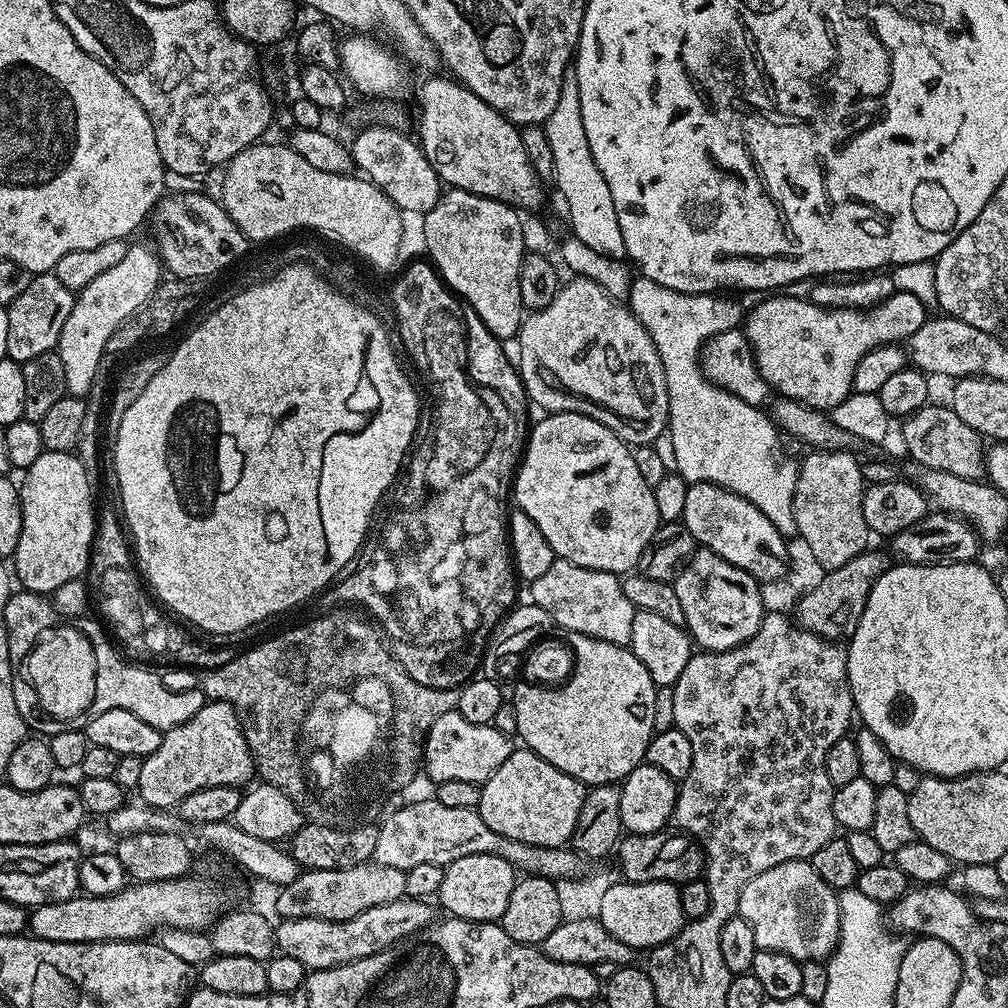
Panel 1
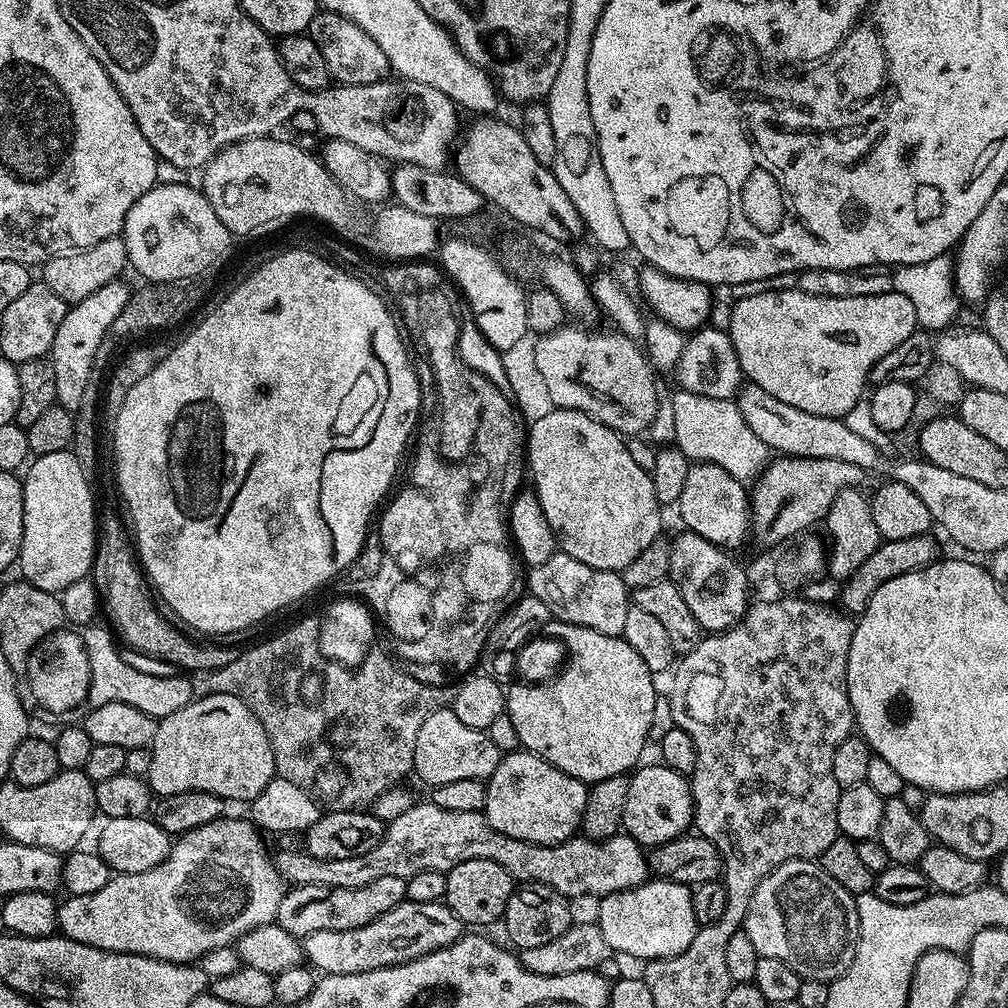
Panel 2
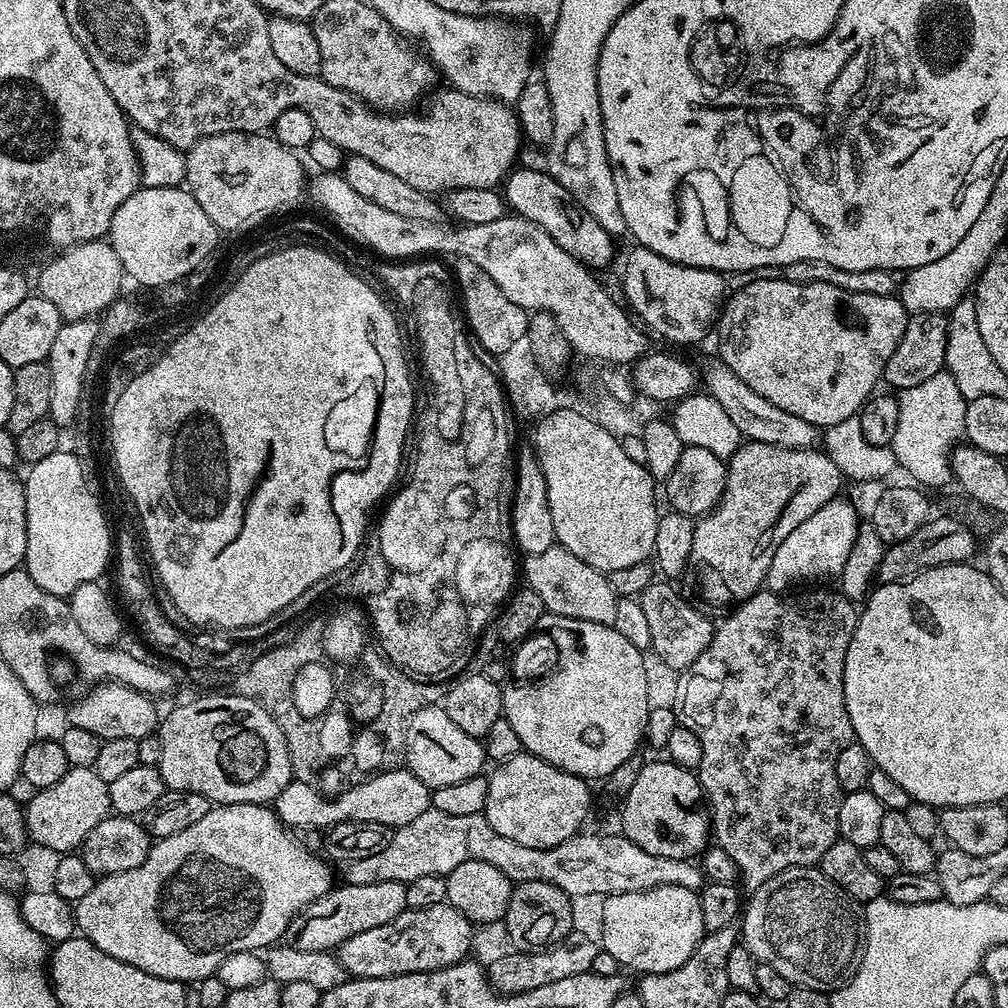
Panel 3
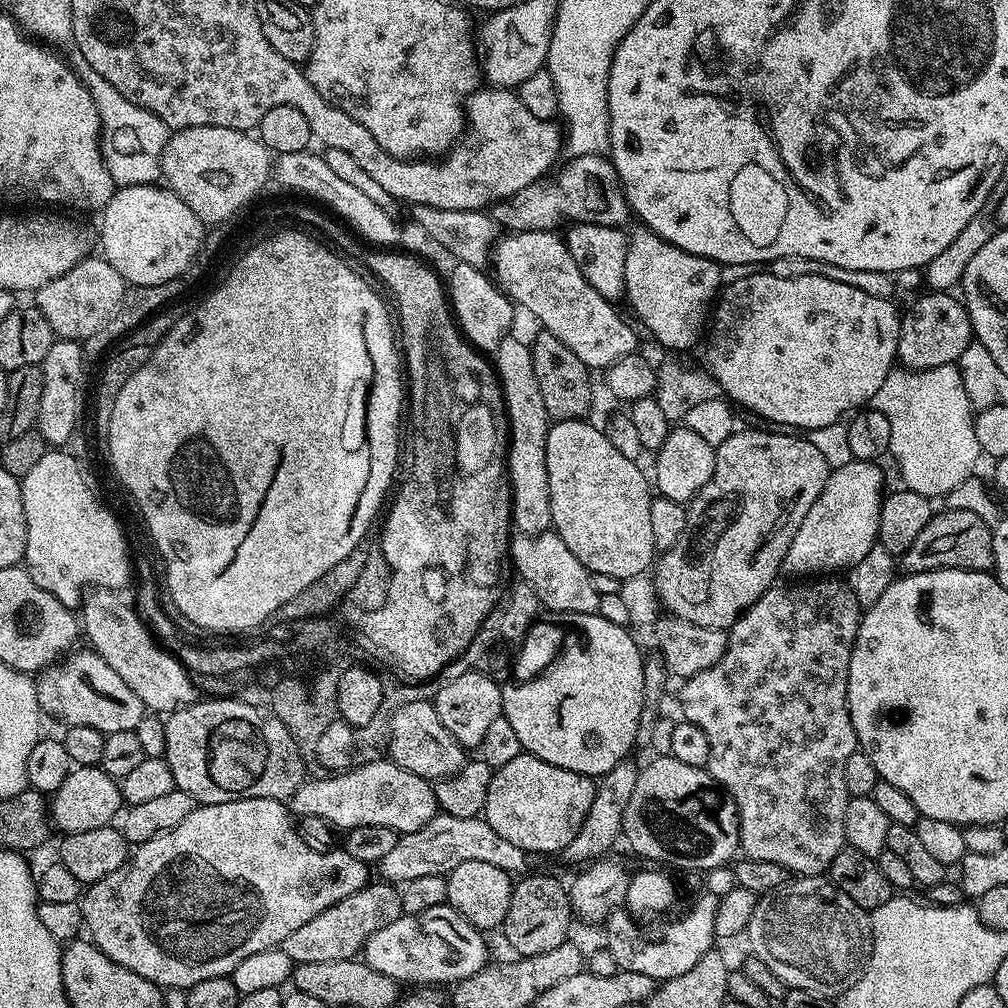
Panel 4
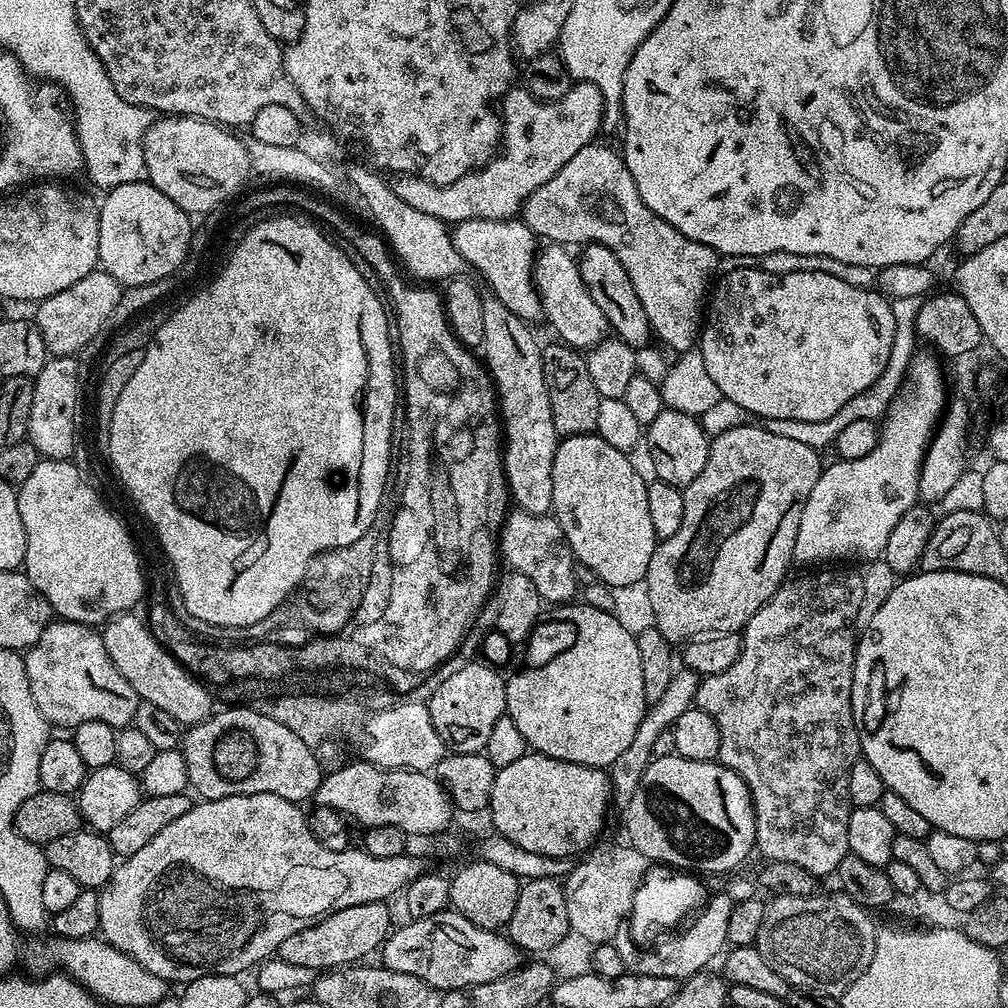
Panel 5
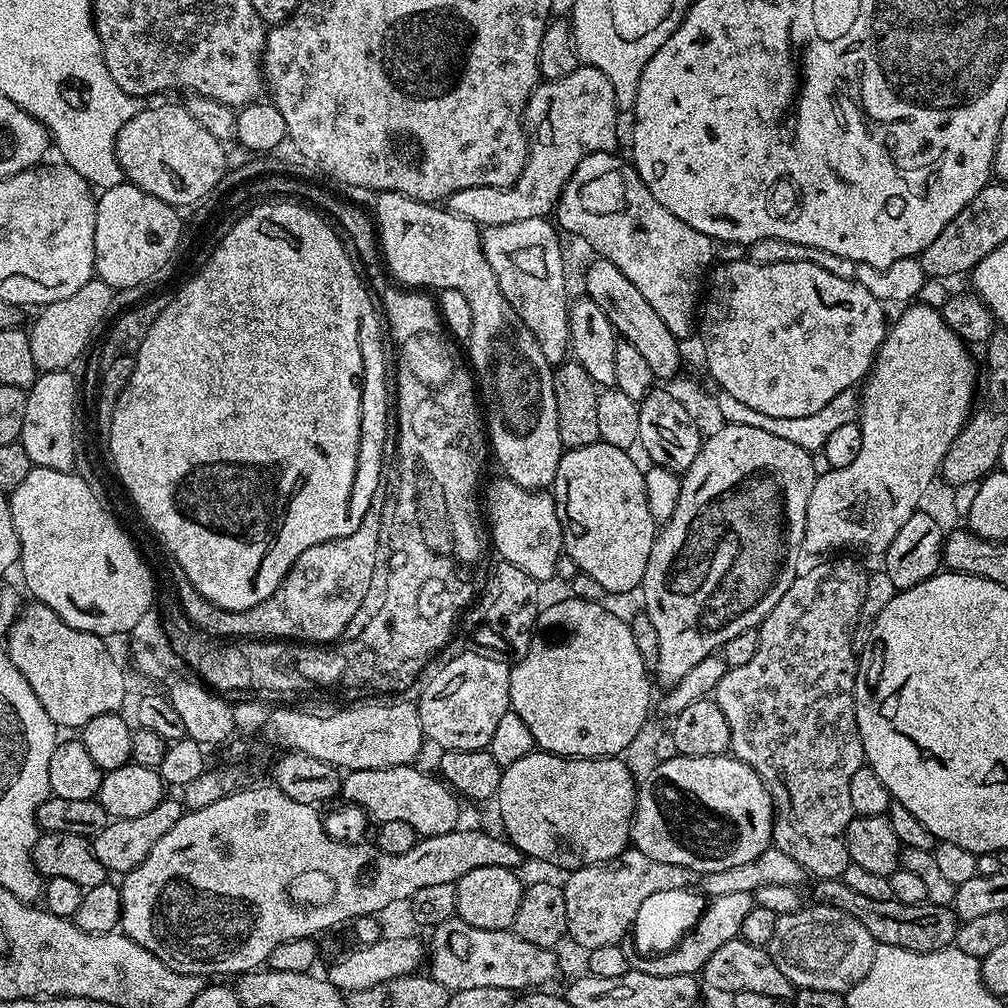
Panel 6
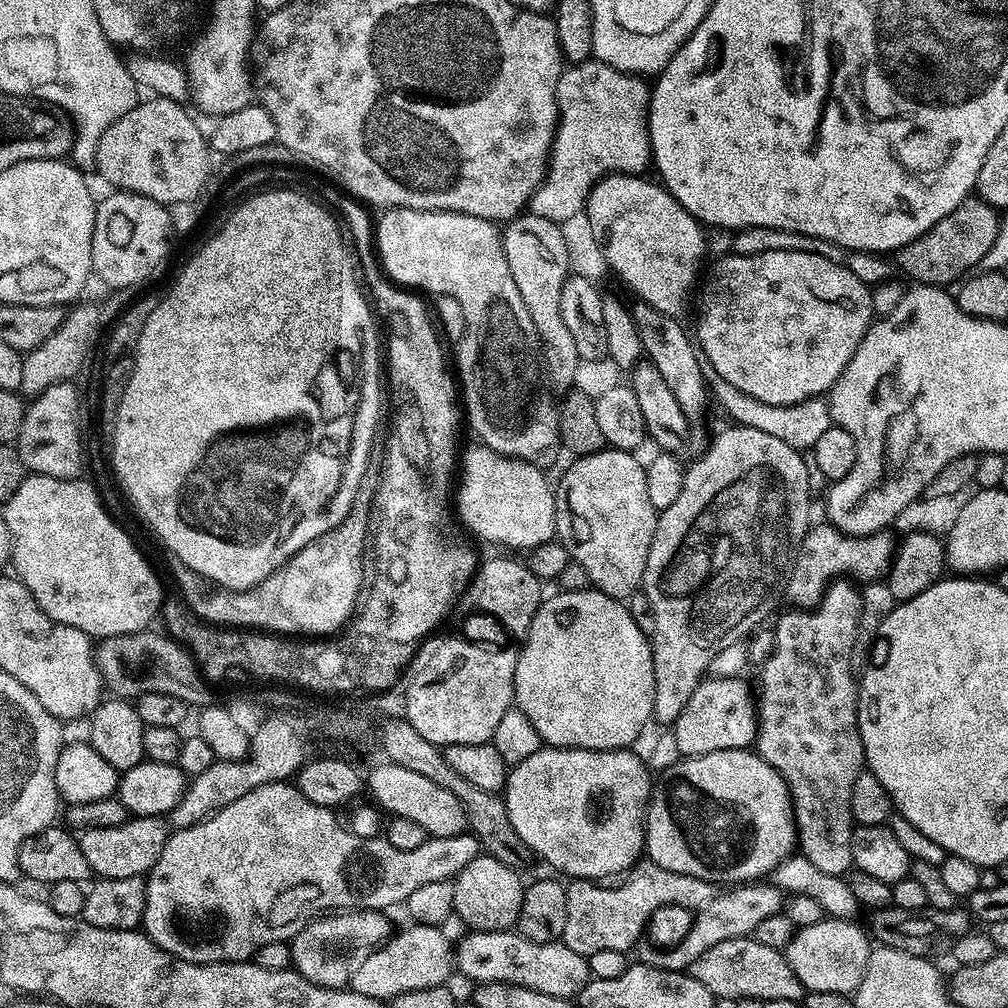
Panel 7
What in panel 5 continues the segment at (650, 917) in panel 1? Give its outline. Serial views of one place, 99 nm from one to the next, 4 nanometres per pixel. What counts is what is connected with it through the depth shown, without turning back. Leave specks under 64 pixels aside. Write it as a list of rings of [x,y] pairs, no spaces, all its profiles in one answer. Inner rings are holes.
[[[720,890],[717,896],[709,895],[706,903],[699,909],[698,915],[695,917],[697,920],[681,936],[676,936],[673,940],[664,940],[660,945],[657,943],[651,950],[645,950],[637,945],[632,940],[629,929],[624,926],[620,927],[614,943],[618,948],[618,953],[622,956],[622,961],[625,962],[627,971],[634,976],[650,974],[654,978],[674,978],[678,982],[687,980],[695,972],[705,971],[711,965],[708,963],[716,955],[719,957],[728,944],[726,926],[730,922],[730,910],[733,903],[727,891]]]

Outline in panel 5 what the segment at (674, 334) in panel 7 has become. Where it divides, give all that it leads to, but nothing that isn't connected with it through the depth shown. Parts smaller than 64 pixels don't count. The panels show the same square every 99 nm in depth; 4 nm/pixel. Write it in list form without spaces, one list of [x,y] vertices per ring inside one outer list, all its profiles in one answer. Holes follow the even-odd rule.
[[[601,244],[583,245],[584,252],[578,256],[578,263],[582,281],[594,298],[594,303],[605,315],[609,329],[614,333],[615,339],[626,342],[635,349],[643,348],[653,339],[650,318],[646,318],[646,310],[642,310],[642,301],[634,291],[634,282],[630,282],[630,274],[618,262],[614,250],[610,250]],[[616,331],[616,332],[615,332]]]

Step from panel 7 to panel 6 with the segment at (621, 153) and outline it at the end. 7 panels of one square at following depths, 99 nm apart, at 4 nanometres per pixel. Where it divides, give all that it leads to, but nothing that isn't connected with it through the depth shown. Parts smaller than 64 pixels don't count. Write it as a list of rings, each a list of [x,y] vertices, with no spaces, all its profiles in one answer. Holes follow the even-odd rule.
[[[581,66],[566,78],[537,84],[524,108],[528,157],[522,174],[510,188],[471,188],[448,197],[446,207],[476,225],[489,228],[526,218],[547,217],[560,200],[560,191],[574,174],[578,162],[595,152],[610,152],[616,144],[616,95],[602,70]]]

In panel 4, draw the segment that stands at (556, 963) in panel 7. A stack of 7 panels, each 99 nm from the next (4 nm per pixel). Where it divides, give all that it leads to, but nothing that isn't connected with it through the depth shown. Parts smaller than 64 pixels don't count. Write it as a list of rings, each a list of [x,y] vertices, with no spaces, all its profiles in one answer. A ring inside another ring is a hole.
[[[447,904],[434,906],[434,910],[422,910],[422,914],[402,915],[398,922],[374,930],[364,944],[362,959],[374,970],[394,978],[401,986],[455,986],[461,980],[478,974],[489,963],[485,933],[475,928],[462,914]]]

